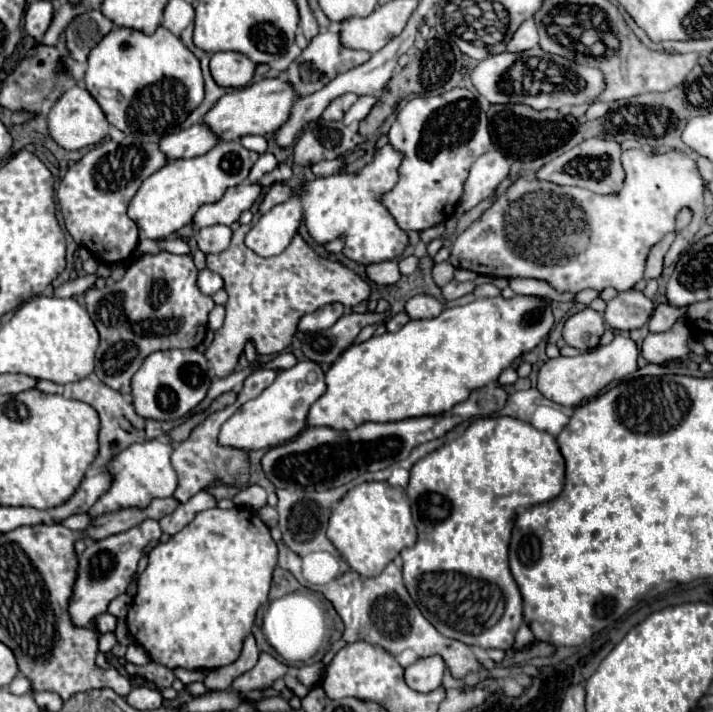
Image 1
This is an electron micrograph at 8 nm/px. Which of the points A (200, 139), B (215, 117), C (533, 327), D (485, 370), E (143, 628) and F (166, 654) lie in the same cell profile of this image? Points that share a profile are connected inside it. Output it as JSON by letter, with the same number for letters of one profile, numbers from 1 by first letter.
{"A":1,"B":2,"C":3,"D":3,"E":4,"F":4}

